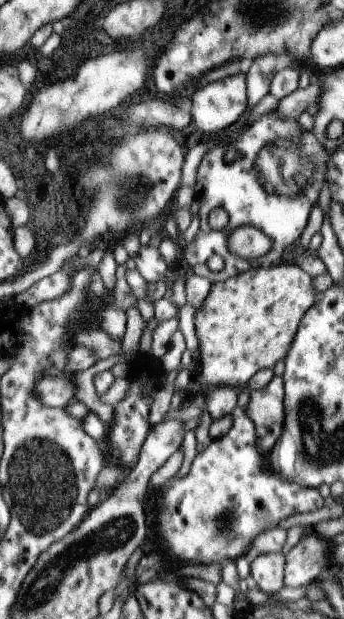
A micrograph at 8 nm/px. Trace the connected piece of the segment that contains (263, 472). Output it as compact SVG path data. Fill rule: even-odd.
M235 406L232 409L232 424L230 429L224 434L221 438L218 438L216 441L210 441L209 445L206 447L204 452L195 454L191 467L188 470L188 473L180 480L176 480L174 477L170 477L164 485L161 486L160 490L163 496L162 510L157 518L157 530L159 530L158 537L161 537L163 540L163 545L160 547L160 552L162 556L167 559L169 565L174 567L175 565L184 565L184 564L210 564L210 562L222 562L224 558L227 558L227 561L235 560L236 557L247 556L249 544L252 542L252 539L261 531L270 527L276 527L278 522L288 516L293 514L300 514L300 512L312 512L318 510L322 507L323 499L318 495L316 489L307 489L301 486L298 486L295 482L285 481L276 475L273 475L269 470L268 464L266 464L266 459L262 458L262 455L256 450L255 447L255 433L253 432L253 422L245 415L244 408L239 408Z

